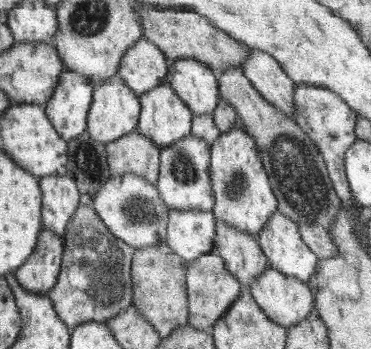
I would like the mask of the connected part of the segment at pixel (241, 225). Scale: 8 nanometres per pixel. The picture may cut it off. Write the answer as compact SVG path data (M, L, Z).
M244 128L221 132L211 146L211 177L217 205L213 212L221 221L258 237L278 211L278 197L274 194L270 175L266 171L257 141Z

